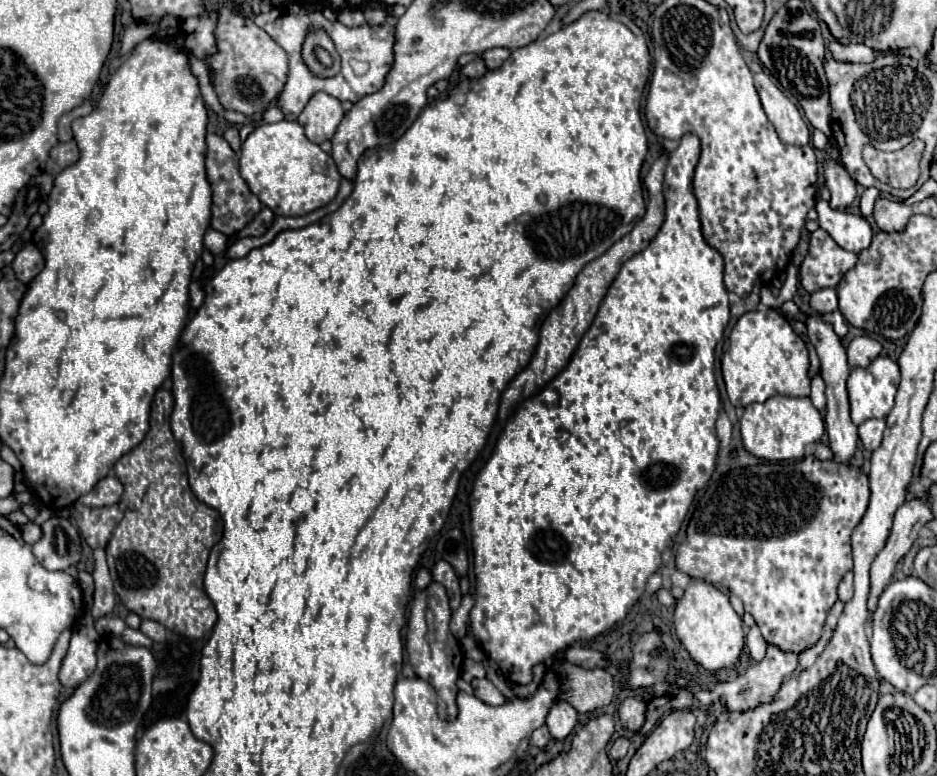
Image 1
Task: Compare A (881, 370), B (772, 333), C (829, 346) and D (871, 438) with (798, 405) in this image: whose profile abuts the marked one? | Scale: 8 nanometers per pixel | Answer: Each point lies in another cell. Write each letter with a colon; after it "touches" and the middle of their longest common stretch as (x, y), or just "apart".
A: apart
B: touches (772, 396)
C: touches (824, 423)
D: apart

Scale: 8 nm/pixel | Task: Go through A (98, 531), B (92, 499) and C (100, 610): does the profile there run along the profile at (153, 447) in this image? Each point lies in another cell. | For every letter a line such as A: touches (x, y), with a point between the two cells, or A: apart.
A: touches (117, 524)
B: touches (118, 479)
C: touches (113, 583)

